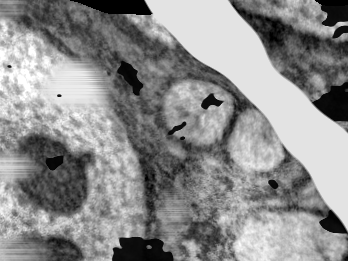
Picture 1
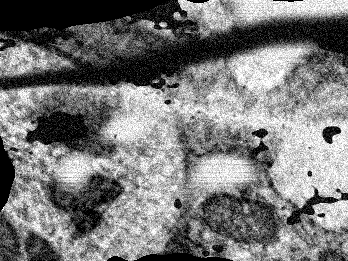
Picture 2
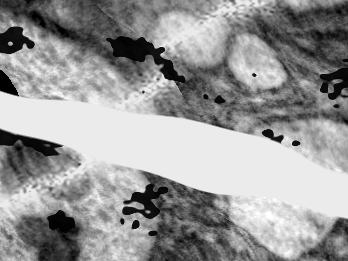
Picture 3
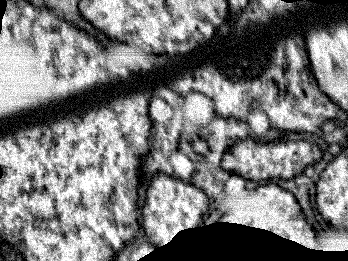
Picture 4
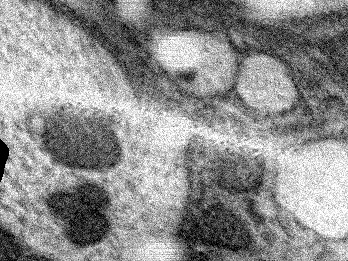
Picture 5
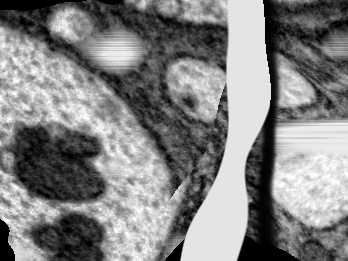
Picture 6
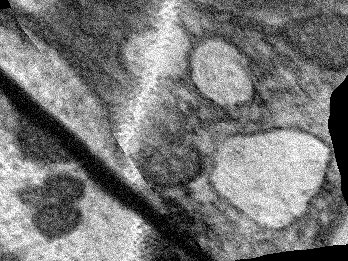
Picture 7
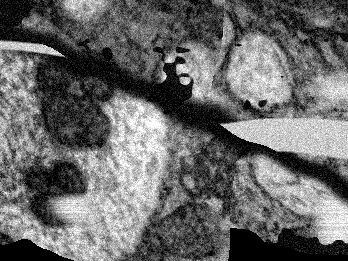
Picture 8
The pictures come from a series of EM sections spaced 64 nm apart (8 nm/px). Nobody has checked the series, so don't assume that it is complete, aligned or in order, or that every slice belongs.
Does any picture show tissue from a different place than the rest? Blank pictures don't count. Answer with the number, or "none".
4

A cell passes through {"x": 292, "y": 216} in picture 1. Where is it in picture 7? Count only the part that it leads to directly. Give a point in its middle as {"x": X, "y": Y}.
{"x": 269, "y": 177}

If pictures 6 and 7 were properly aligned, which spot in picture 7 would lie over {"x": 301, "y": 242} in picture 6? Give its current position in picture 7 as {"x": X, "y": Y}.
{"x": 256, "y": 238}

